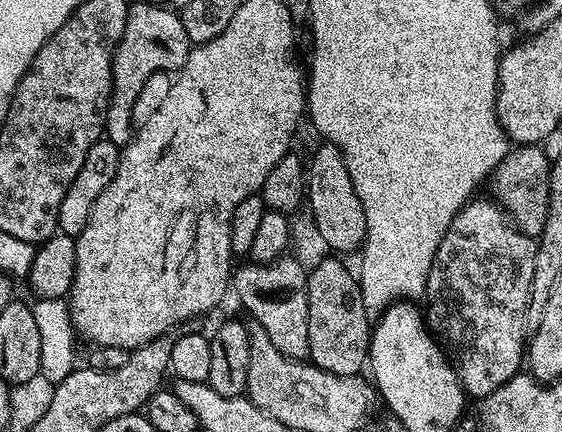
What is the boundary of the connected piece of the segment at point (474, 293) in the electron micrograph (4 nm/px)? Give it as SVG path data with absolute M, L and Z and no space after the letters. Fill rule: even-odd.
M474 197L458 211L457 216L451 221L451 225L447 229L443 241L439 241L439 249L435 249L435 261L431 261L431 273L427 277L427 285L425 286L425 294L423 296L423 303L427 308L427 326L443 344L453 368L457 371L457 376L461 382L461 387L465 390L466 396L480 397L487 393L495 393L495 389L499 389L499 385L511 381L511 377L515 377L522 370L523 360L527 355L527 328L525 326L525 318L529 312L531 281L535 277L537 244L538 240L534 236L523 234L511 222L510 216L500 203L489 197L486 197L486 199Z

